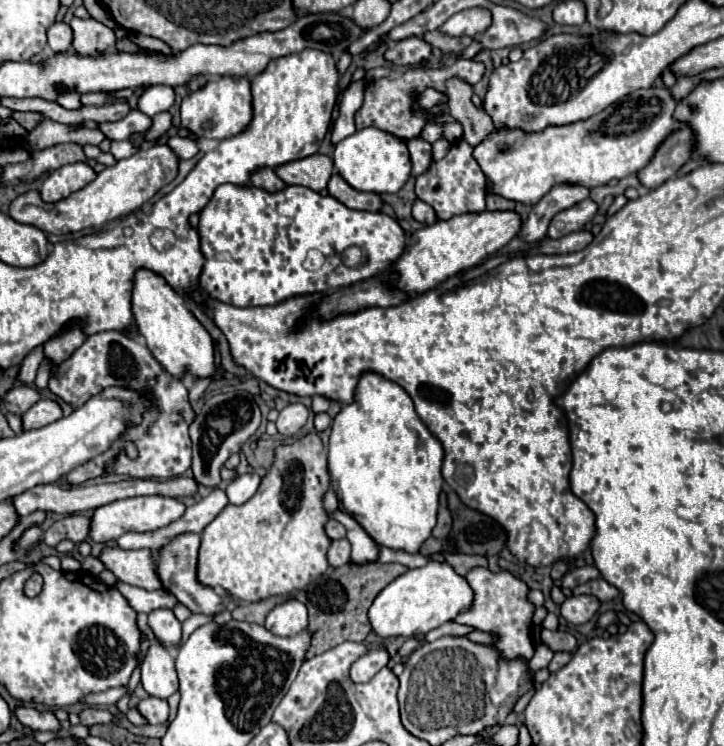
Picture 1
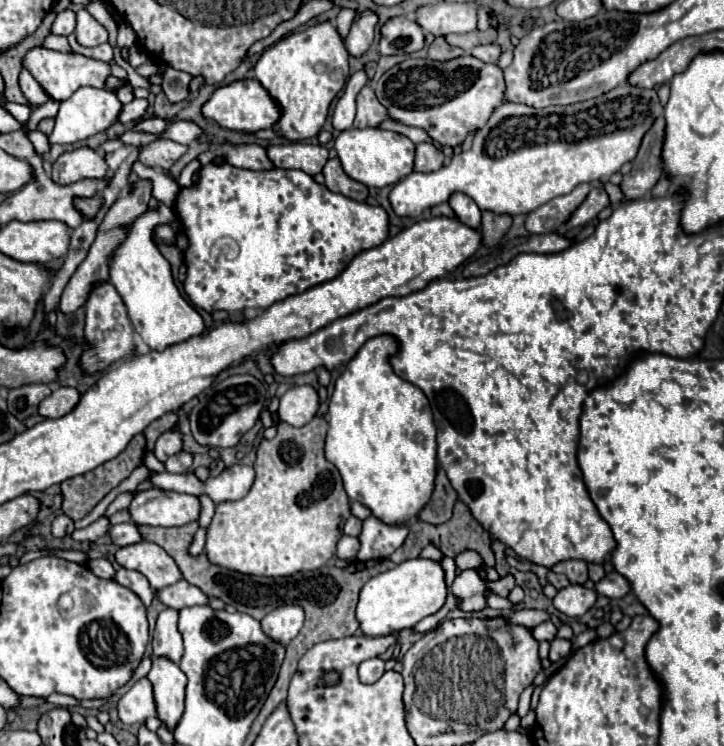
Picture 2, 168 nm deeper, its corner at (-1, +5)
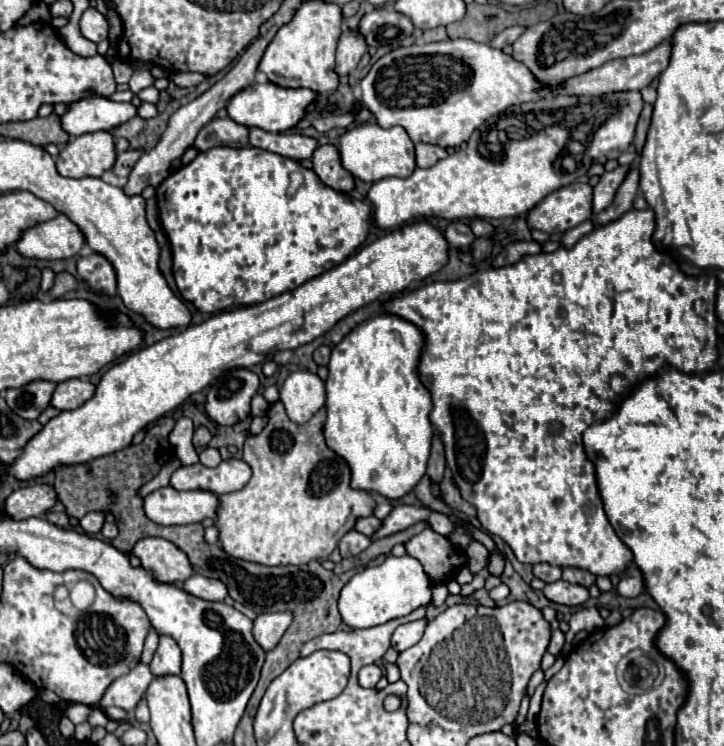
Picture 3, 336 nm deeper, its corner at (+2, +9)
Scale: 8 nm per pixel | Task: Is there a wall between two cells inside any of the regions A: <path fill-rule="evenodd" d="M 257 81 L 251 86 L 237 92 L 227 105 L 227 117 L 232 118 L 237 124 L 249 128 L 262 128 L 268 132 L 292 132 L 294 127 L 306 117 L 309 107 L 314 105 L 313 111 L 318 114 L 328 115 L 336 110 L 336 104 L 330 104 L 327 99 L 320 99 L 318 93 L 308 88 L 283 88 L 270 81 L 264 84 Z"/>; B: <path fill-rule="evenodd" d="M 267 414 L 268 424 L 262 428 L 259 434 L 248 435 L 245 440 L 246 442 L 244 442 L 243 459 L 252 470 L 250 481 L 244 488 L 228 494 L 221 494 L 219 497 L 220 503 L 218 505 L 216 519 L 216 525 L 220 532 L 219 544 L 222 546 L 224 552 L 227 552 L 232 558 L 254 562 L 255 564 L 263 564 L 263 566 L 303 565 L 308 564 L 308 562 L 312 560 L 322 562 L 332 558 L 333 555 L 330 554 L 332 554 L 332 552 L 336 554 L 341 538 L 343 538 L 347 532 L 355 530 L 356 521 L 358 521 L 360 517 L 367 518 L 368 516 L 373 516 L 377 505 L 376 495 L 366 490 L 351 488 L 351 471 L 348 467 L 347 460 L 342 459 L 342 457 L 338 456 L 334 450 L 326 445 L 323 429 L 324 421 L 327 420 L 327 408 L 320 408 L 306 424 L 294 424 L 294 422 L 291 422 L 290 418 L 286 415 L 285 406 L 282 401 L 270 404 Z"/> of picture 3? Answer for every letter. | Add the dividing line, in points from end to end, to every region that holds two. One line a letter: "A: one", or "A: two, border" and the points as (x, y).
A: one
B: one

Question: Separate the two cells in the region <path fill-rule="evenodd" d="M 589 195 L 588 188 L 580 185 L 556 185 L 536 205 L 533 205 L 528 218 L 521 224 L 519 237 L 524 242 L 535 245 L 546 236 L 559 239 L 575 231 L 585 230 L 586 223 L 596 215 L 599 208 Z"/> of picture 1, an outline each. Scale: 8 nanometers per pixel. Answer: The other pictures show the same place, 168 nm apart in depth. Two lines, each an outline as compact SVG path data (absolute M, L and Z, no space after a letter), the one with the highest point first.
M556 185L536 205L533 205L528 218L521 224L519 237L528 244L537 244L547 236L548 226L553 217L560 211L589 198L589 195L588 188L580 185Z
M586 198L573 207L560 211L552 218L547 236L551 239L559 239L575 231L585 230L586 223L596 215L598 208L598 204L590 198Z

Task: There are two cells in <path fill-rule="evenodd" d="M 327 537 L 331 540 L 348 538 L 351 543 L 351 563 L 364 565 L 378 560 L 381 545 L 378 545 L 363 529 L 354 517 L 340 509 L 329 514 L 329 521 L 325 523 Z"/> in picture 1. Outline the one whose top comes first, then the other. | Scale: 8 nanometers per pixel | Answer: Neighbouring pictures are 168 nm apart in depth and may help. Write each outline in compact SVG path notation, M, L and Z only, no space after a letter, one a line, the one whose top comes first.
M340 509L335 513L329 514L329 518L340 521L347 530L346 538L351 543L351 563L364 565L378 560L381 545L378 545L368 533L363 529L354 517L346 513L346 510Z
M329 518L329 521L325 523L325 531L327 537L330 537L331 540L344 539L346 538L347 530L344 528L344 525L340 521L335 521L332 518Z

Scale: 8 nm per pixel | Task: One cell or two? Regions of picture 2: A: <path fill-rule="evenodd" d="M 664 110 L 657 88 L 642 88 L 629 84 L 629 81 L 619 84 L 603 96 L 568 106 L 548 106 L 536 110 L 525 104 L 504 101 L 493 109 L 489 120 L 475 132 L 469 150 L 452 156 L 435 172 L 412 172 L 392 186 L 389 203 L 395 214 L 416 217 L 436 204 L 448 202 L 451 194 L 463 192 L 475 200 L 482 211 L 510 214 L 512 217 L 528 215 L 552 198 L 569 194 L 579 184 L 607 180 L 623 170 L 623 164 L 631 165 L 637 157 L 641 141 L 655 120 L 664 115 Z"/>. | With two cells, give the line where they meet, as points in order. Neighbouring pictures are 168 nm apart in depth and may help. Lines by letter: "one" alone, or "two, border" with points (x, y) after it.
A: one

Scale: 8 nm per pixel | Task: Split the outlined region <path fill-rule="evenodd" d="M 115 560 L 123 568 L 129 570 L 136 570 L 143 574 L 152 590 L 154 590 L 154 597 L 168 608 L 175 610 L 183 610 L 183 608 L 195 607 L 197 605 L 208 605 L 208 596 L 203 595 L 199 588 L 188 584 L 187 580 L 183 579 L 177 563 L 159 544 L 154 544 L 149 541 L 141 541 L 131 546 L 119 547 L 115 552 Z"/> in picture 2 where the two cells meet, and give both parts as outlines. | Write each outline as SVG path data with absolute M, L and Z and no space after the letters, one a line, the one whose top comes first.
M141 541L119 547L115 552L115 560L123 568L143 574L152 590L171 586L183 579L175 560L159 544L153 542Z
M178 580L171 586L154 590L154 597L168 608L183 610L197 605L208 605L208 596L203 595L199 588L188 584L187 580Z

